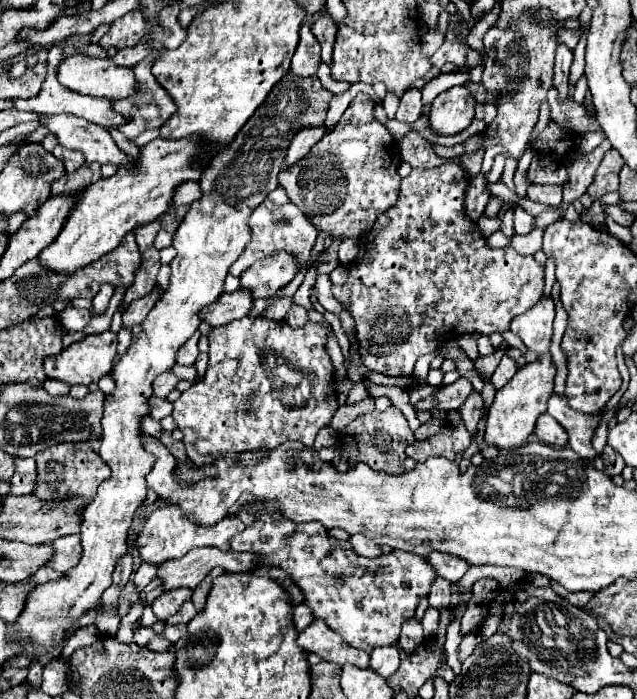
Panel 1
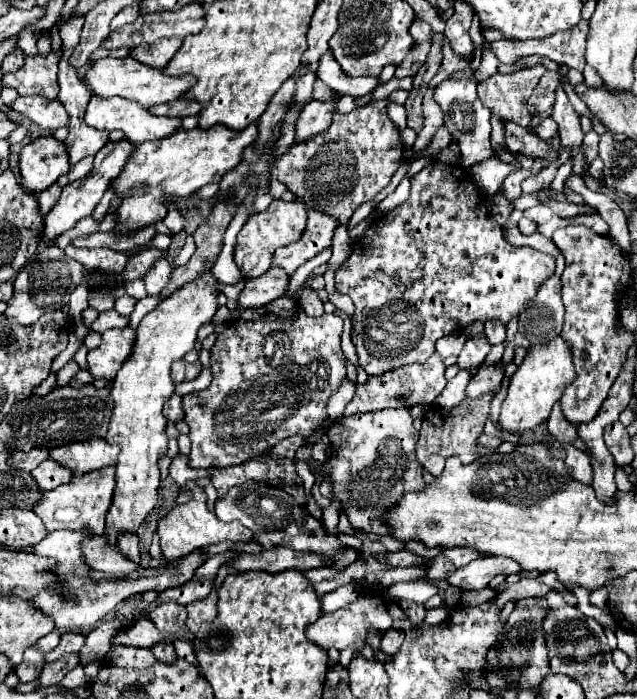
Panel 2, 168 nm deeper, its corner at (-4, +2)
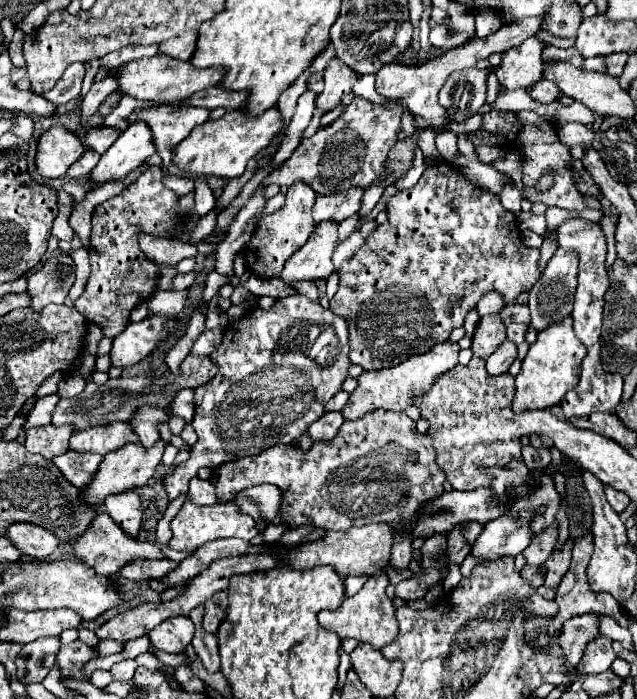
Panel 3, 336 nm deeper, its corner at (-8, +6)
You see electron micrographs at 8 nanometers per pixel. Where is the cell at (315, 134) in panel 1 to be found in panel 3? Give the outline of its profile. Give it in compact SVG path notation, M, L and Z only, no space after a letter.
M332 59L324 71L324 91L316 97L316 107L330 111L340 105L342 97L352 91L352 85L358 81L358 75L350 71L340 59Z

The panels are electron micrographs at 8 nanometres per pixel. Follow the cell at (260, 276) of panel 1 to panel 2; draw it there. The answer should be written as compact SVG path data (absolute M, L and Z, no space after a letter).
M308 209L308 225L302 237L288 247L280 247L272 257L272 265L282 267L288 275L292 275L300 265L310 261L332 243L336 227L338 219L334 219L332 215L322 215L322 211Z

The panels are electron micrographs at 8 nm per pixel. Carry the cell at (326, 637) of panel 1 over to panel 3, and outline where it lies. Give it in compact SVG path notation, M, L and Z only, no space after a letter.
M380 573L380 575L374 575L370 577L364 587L354 595L354 597L348 597L342 601L342 605L334 611L330 611L326 615L324 621L320 621L326 629L334 631L340 639L356 639L360 643L368 643L376 649L382 649L384 645L392 643L398 635L398 621L396 621L396 615L394 615L394 605L390 601L390 597L386 595L386 587L388 587L388 577L386 573Z

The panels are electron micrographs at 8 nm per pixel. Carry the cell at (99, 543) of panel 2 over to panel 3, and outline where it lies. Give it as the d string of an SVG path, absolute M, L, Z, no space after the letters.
M134 559L120 569L120 577L130 581L148 581L166 575L166 571L172 571L176 565L178 563L170 559Z

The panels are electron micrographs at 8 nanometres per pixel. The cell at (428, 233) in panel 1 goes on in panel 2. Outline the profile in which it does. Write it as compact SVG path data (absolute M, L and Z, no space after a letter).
M432 163L428 167L424 167L416 177L412 177L412 187L410 187L410 197L398 205L394 211L390 211L384 217L378 217L370 229L366 231L366 235L362 239L358 239L352 247L352 255L336 269L334 273L334 281L336 281L336 291L338 293L346 293L350 295L350 299L354 301L354 315L352 315L352 343L356 347L356 355L358 355L358 365L368 373L368 375L380 375L386 371L392 371L396 367L402 365L412 365L412 363L424 363L436 349L436 341L448 333L454 331L462 331L464 327L468 327L472 321L480 319L480 321L502 321L504 325L510 321L510 317L520 315L528 301L534 299L538 287L554 273L554 259L546 253L540 253L532 247L514 247L506 241L504 237L504 229L502 225L498 225L496 221L488 219L488 201L480 195L480 191L474 187L472 177L468 171L464 171L462 165L448 165L448 163Z

